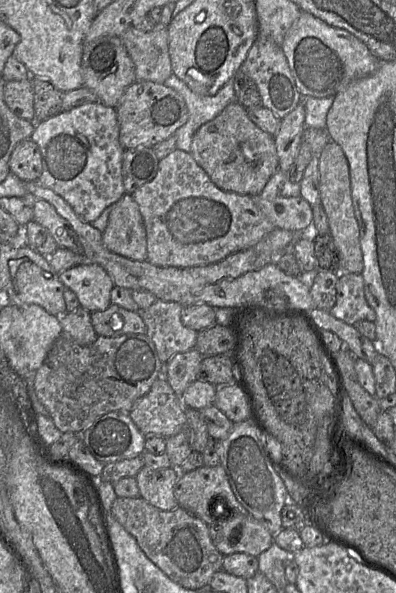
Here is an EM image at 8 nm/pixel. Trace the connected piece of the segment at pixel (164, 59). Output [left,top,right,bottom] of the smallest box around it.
[120,23,172,84]

